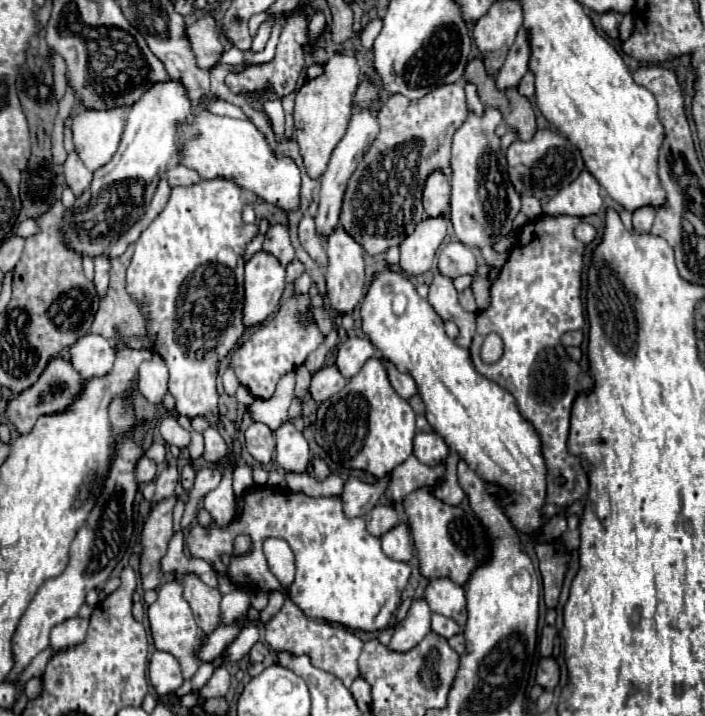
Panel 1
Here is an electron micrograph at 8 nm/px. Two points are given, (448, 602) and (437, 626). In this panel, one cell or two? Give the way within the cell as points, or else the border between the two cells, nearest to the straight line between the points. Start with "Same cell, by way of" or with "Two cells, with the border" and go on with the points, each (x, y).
Two cells, with the border (433, 613), (441, 614), (442, 616), (451, 618), (452, 620), (454, 620), (454, 622), (457, 622), (461, 627), (463, 627)

